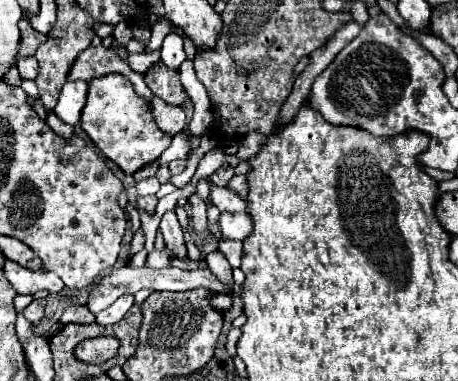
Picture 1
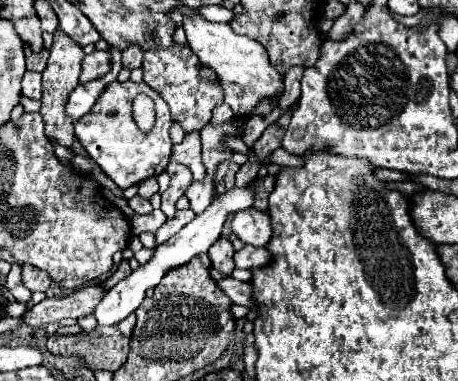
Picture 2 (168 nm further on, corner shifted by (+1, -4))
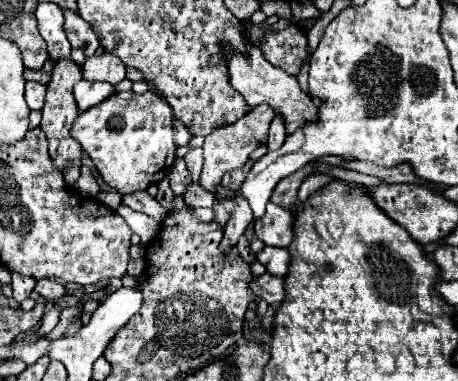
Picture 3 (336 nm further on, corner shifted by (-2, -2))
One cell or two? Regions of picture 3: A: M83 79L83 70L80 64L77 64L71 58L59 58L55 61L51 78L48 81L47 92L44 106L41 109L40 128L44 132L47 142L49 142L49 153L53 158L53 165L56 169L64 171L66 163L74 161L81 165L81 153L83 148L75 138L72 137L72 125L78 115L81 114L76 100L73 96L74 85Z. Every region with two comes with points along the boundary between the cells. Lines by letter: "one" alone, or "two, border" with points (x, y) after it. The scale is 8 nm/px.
A: one

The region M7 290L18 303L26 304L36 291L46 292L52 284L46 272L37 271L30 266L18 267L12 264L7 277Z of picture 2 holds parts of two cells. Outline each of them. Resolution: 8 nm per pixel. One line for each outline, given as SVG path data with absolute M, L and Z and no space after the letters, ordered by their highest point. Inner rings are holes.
M18 264L11 265L11 270L8 273L6 282L7 290L13 294L13 298L15 298L18 303L26 304L32 297L31 291L22 283L22 267L18 267Z
M30 266L22 267L22 283L31 293L36 291L46 292L52 284L46 272L37 271Z

